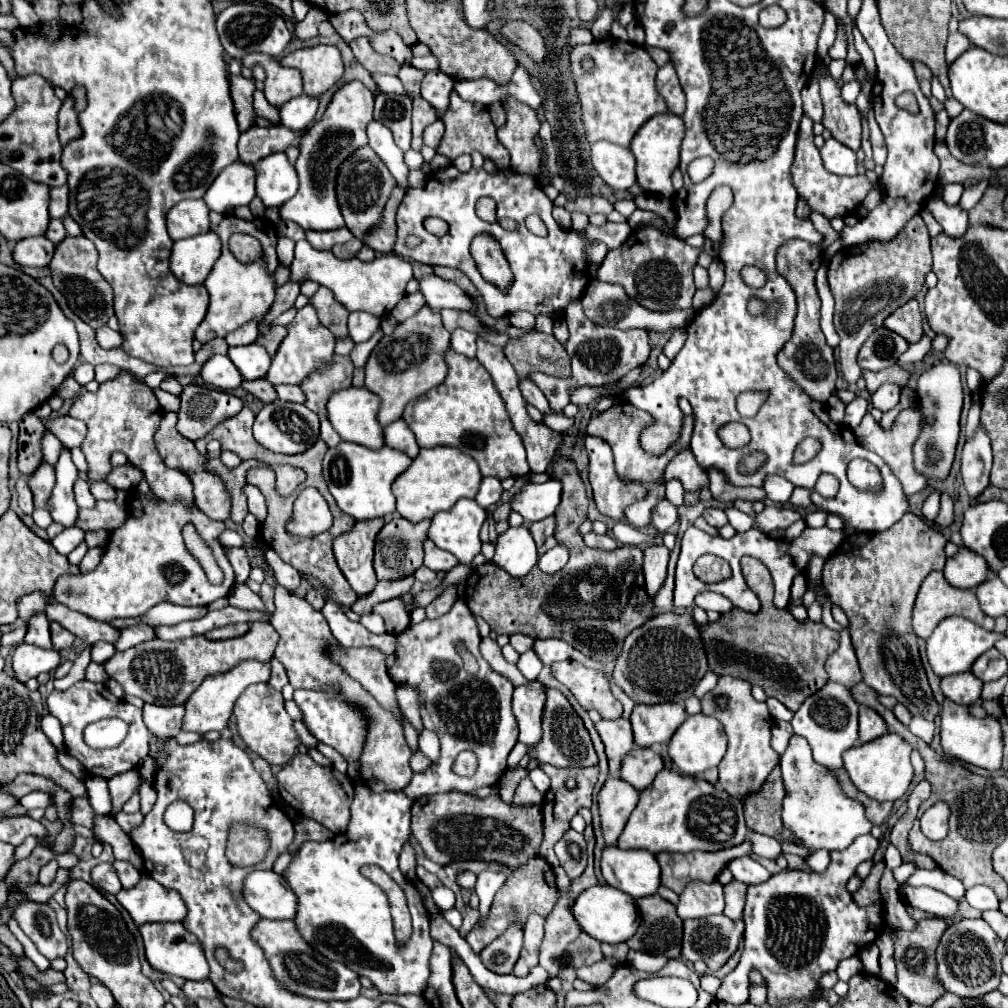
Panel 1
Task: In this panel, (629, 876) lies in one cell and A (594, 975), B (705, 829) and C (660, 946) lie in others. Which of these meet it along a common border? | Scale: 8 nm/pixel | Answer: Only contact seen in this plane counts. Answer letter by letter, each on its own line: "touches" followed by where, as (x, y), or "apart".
A: apart
B: touches (636, 848)
C: touches (646, 895)

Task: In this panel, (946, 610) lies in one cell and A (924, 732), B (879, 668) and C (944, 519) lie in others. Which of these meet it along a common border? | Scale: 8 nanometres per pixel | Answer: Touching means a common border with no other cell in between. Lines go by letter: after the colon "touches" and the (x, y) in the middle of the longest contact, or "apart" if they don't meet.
A: apart
B: touches (915, 600)
C: apart

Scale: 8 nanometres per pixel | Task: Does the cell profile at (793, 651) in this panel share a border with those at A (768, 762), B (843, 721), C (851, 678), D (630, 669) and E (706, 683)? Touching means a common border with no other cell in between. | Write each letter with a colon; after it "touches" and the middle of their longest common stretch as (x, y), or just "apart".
A: touches (737, 677)
B: touches (811, 695)
C: touches (829, 656)
D: touches (703, 646)
E: touches (714, 673)

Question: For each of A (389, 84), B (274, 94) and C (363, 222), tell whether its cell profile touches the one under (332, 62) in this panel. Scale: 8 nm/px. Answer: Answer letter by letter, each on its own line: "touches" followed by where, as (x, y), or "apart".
A: apart
B: touches (295, 69)
C: apart

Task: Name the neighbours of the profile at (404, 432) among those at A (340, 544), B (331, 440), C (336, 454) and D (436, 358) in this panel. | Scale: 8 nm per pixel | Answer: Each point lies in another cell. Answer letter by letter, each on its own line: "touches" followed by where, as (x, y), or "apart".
A: apart
B: apart
C: touches (399, 451)
D: touches (392, 421)

